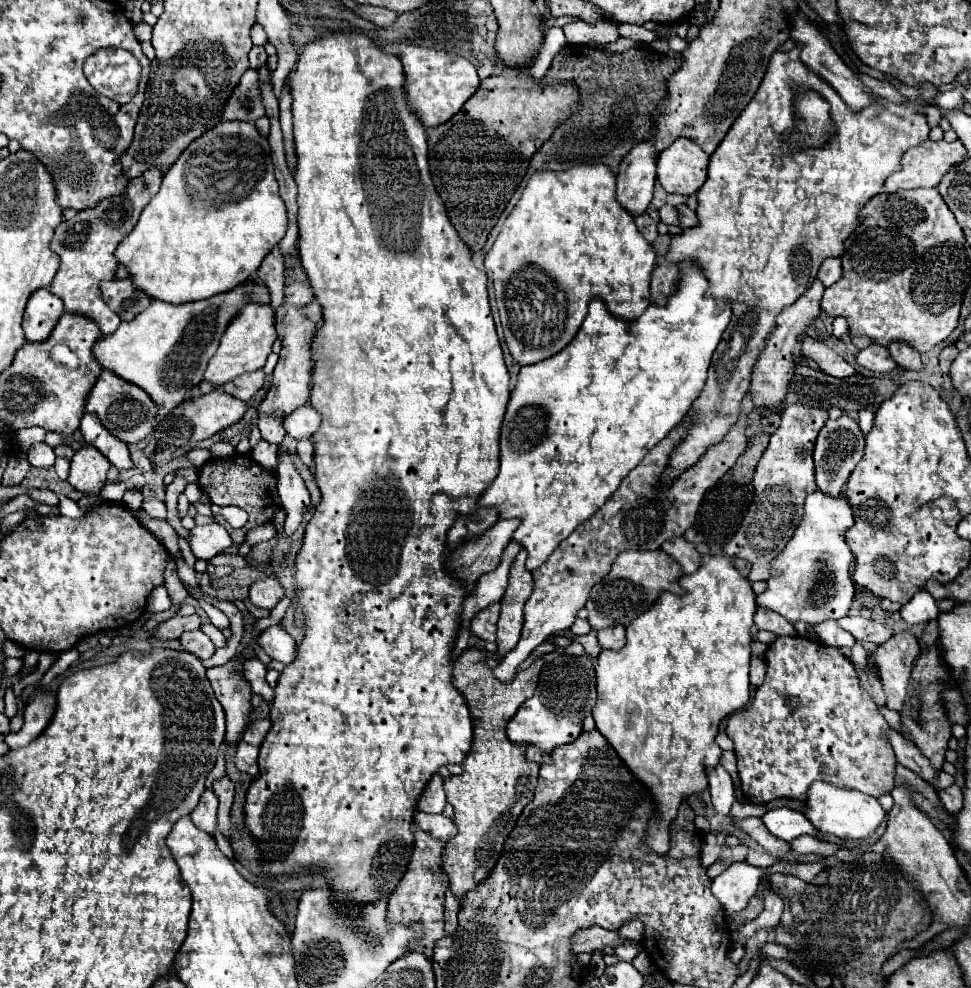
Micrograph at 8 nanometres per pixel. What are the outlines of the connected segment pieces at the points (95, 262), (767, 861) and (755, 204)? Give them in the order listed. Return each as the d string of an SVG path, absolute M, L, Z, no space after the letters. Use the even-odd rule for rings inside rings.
M158 169L146 171L138 179L130 179L124 195L100 201L94 209L76 213L74 219L62 221L50 241L50 249L60 257L60 269L50 285L50 293L64 301L64 311L92 319L104 335L110 335L120 325L120 317L100 299L100 281L114 279L118 261L114 251L118 243L134 229L144 205L158 193L162 173Z
M749 850L745 860L749 864L761 868L769 867L777 862L777 860L773 859L768 853L754 850Z
M800 47L792 51L776 51L768 63L766 77L758 89L758 95L748 103L748 107L740 113L736 123L730 127L728 135L720 143L720 147L710 155L708 163L708 179L698 191L698 227L684 229L680 235L670 239L670 247L666 253L666 261L656 265L652 271L652 303L664 305L668 303L670 295L674 295L678 279L680 279L680 263L696 261L700 271L710 285L710 295L716 303L730 305L732 321L724 331L724 343L718 345L706 385L700 397L692 403L690 419L694 425L688 429L688 435L674 447L672 455L668 457L668 467L660 477L664 489L672 485L692 463L698 463L700 457L712 447L718 445L726 433L736 425L736 419L742 413L742 399L750 387L750 375L754 363L764 349L764 341L768 331L772 331L778 313L792 305L808 287L816 281L816 273L824 259L828 257L842 257L846 237L860 225L858 213L872 199L872 195L882 191L882 185L888 175L900 171L900 159L904 151L912 145L922 143L928 139L930 127L922 113L916 113L918 107L924 107L924 101L908 101L906 105L894 105L886 99L876 99L874 107L866 107L864 111L854 113L840 95L824 83L818 75L814 75L804 63L800 63ZM790 83L798 83L806 89L818 91L830 105L832 105L832 121L836 123L836 135L820 149L800 149L790 153L788 137L794 131L794 91Z

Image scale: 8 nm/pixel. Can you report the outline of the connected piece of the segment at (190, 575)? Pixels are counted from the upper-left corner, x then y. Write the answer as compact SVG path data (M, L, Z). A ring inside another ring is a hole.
M180 559L176 563L178 563L178 577L180 577L180 581L186 583L186 585L198 585L196 571L190 569L186 563L180 563Z

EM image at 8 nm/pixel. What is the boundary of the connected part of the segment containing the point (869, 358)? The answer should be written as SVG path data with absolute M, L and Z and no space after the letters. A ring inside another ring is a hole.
M870 345L866 349L862 349L858 355L856 355L856 361L860 367L864 369L870 369L874 373L888 373L896 367L894 359L890 357L888 349L886 347L880 347L880 345Z

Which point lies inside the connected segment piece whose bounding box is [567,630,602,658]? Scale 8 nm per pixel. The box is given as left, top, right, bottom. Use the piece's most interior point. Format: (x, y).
(589, 641)

